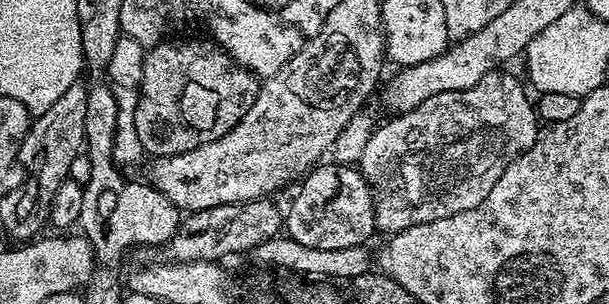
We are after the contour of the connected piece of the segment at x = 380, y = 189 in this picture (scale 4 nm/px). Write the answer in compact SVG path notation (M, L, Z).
M498 70L487 74L487 78L475 82L475 86L471 86L471 90L435 94L431 98L427 98L427 102L415 106L415 110L394 115L392 118L389 118L389 121L382 128L377 126L372 129L369 141L363 149L359 167L363 178L369 184L369 189L373 191L373 209L375 210L376 231L378 233L392 234L394 232L402 232L411 226L435 222L439 218L454 216L463 210L471 210L475 206L479 206L479 202L483 202L483 198L487 198L487 194L491 194L491 186L495 186L495 182L499 182L503 170L507 170L509 163L515 157L520 156L521 153L526 152L536 142L539 135L539 127L537 128L539 117L534 101L531 99L531 96L529 100L528 94L525 93L526 85L524 83L521 85L511 73L505 71L509 70Z

